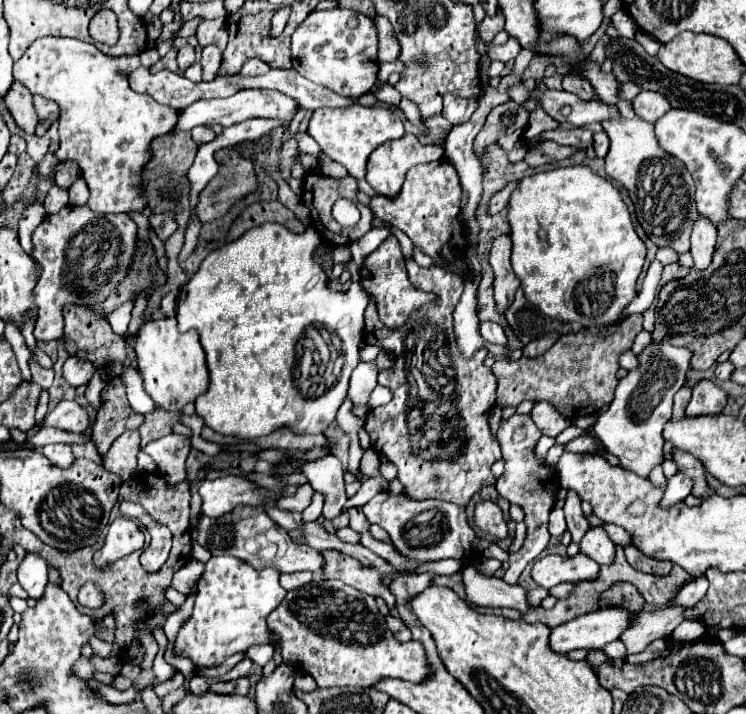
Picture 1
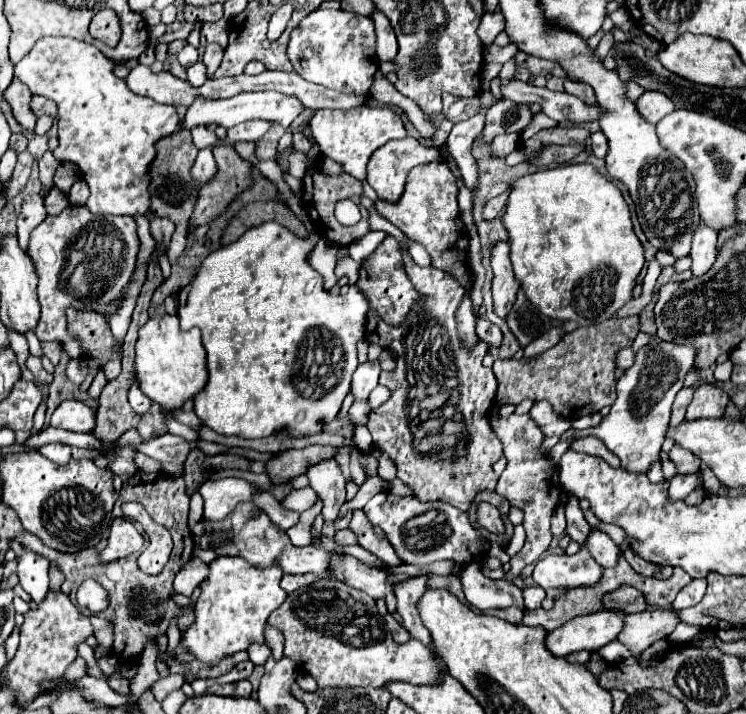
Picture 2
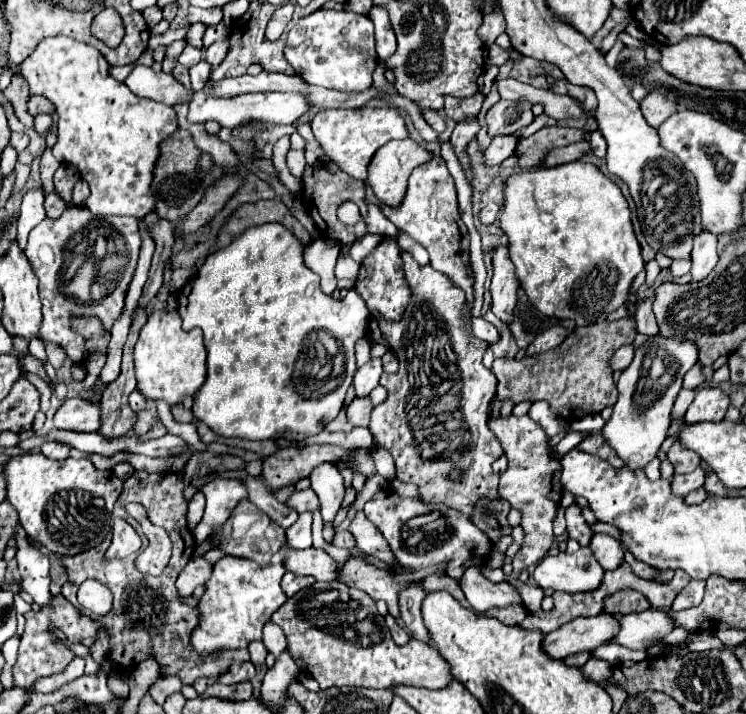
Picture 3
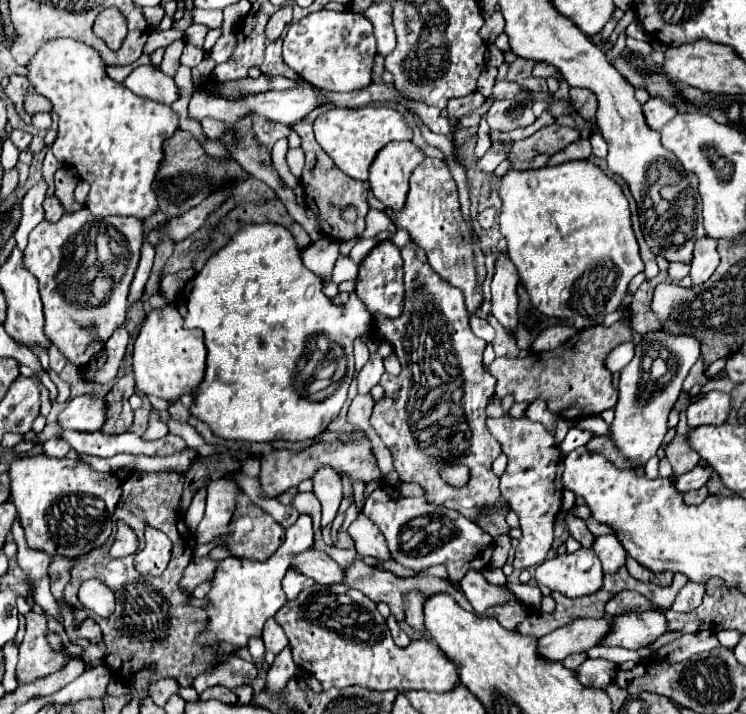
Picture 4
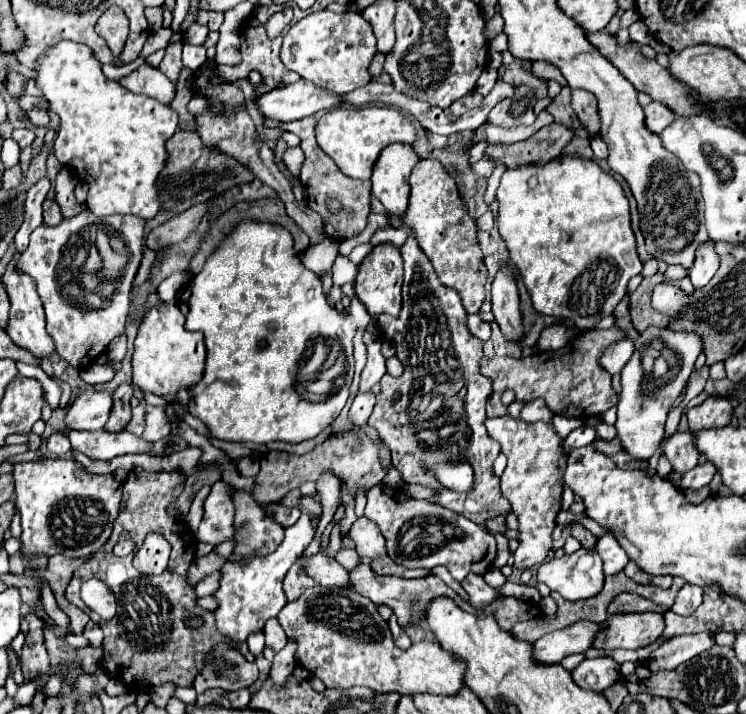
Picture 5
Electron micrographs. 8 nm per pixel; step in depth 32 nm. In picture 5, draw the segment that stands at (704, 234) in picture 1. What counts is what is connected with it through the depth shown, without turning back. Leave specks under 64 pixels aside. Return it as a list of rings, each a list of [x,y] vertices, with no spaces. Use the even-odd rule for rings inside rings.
[[[706,240],[706,242],[698,244],[698,248],[696,248],[696,260],[694,260],[694,266],[690,268],[690,274],[688,274],[694,288],[708,284],[710,278],[718,270],[718,254],[716,254],[714,246],[716,244],[712,240]]]

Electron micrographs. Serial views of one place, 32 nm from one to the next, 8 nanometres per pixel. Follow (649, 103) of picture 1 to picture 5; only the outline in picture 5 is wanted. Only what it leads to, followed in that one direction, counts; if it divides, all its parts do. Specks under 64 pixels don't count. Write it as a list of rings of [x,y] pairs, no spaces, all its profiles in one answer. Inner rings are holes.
[[[656,100],[644,106],[644,116],[646,116],[646,126],[656,134],[660,134],[676,118],[676,114],[670,108],[666,108],[666,104],[660,104]]]

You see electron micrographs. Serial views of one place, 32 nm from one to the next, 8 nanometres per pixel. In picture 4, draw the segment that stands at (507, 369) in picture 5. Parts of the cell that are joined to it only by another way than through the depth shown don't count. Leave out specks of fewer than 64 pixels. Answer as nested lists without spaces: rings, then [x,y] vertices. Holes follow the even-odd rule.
[[[628,318],[618,320],[612,326],[596,324],[582,328],[562,346],[536,356],[496,358],[486,370],[496,378],[498,398],[504,398],[506,394],[512,394],[516,402],[534,402],[542,398],[548,402],[548,408],[564,420],[594,416],[612,408],[618,400],[618,390],[612,386],[612,372],[606,368],[604,360],[624,342],[632,342],[632,324]]]

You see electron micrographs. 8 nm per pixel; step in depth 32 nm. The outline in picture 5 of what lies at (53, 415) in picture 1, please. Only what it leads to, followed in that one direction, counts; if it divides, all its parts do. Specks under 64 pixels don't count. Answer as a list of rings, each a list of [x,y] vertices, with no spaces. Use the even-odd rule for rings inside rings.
[[[86,390],[72,404],[66,406],[64,424],[70,430],[100,430],[108,420],[112,408],[112,392]]]

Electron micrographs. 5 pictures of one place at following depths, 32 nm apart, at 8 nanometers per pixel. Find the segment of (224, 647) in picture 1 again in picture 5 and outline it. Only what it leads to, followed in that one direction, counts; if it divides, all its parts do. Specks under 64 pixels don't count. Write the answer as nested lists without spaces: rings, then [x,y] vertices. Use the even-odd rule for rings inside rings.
[[[302,514],[300,520],[286,528],[284,542],[276,548],[276,552],[268,554],[266,558],[254,558],[252,562],[232,562],[226,560],[220,568],[220,580],[218,588],[212,594],[218,602],[218,608],[214,614],[214,628],[222,632],[224,638],[230,642],[246,642],[250,634],[256,634],[264,628],[266,620],[276,616],[286,600],[286,594],[282,590],[282,580],[288,572],[288,568],[294,564],[296,556],[300,556],[308,544],[314,540],[314,528],[308,514]]]

